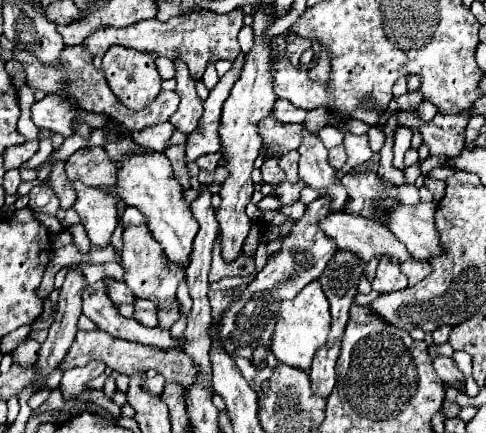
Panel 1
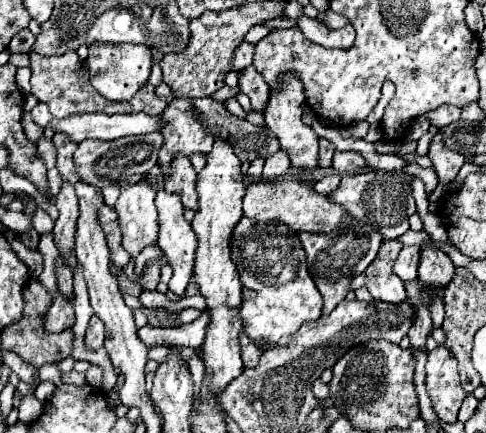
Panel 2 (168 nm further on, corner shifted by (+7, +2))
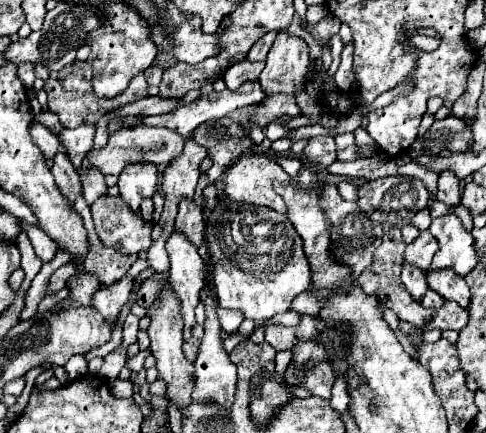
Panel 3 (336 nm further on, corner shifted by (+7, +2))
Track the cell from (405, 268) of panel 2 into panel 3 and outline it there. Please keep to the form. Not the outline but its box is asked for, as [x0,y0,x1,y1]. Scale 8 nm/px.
[405,230,439,270]

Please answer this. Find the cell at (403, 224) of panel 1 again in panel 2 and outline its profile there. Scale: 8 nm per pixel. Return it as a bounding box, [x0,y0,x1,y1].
[419,244,455,288]

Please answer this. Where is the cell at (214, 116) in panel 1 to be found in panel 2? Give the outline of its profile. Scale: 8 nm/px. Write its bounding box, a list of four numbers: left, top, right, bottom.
[231,42,255,70]

